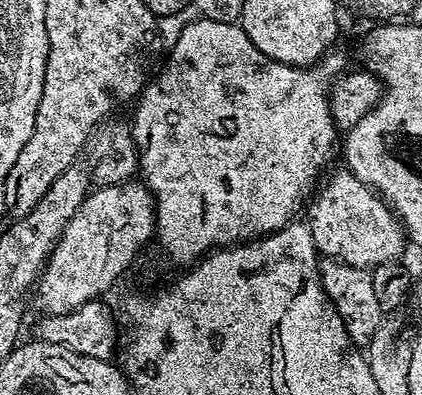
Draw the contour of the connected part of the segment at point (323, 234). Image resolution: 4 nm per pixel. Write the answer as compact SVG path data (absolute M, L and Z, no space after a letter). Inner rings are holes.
M340 168L336 174L330 174L326 175L327 183L325 178L322 185L314 191L305 210L306 224L311 229L315 249L324 259L334 259L338 263L364 268L396 261L403 250L405 231L391 207L371 187L357 180L357 176L353 176L350 170Z

